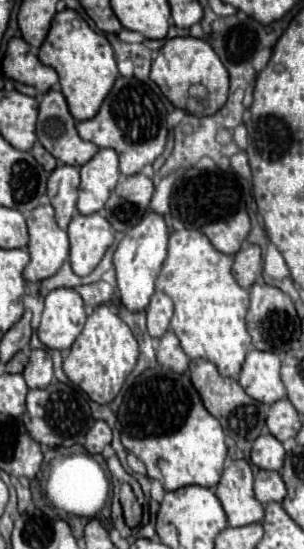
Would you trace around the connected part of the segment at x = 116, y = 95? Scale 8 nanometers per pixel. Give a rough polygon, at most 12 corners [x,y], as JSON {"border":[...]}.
{"border":[[122,76],[82,140],[114,148],[138,174],[164,152],[166,108],[148,84]]}

